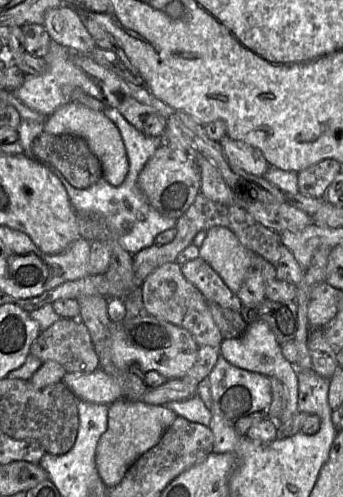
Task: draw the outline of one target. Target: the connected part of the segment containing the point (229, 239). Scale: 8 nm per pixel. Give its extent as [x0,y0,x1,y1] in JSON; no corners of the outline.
[199,226,252,294]

